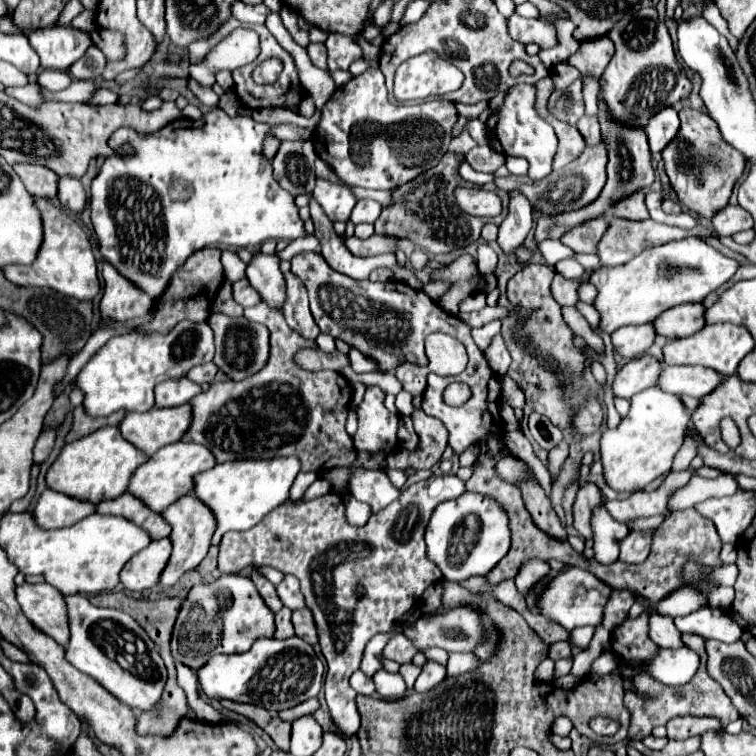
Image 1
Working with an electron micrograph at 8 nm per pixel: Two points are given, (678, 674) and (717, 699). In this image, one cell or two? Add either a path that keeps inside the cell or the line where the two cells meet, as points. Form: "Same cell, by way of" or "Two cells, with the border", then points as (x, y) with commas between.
Two cells, with the border (682, 686), (694, 678), (700, 666), (699, 655), (685, 646)

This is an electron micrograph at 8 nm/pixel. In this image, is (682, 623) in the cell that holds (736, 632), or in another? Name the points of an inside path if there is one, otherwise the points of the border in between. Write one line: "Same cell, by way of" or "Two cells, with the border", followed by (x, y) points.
Same cell, by way of (709, 624)

